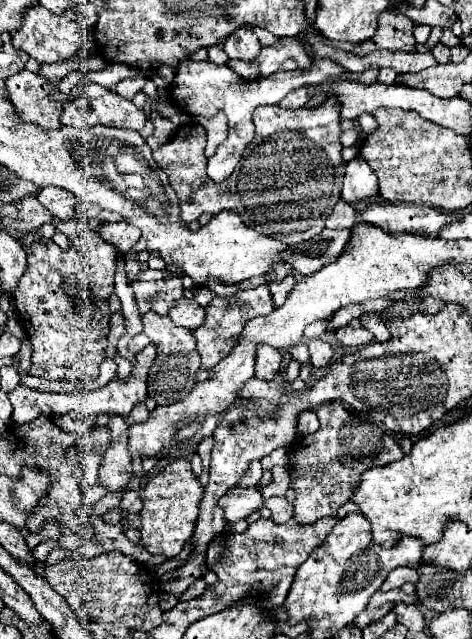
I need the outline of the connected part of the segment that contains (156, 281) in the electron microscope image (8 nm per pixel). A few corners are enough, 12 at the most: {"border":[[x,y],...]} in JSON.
{"border":[[141,270],[131,282],[139,312],[165,316],[185,298],[181,276]]}

